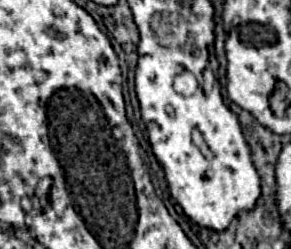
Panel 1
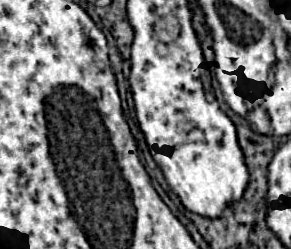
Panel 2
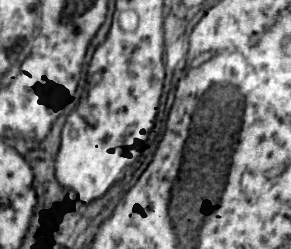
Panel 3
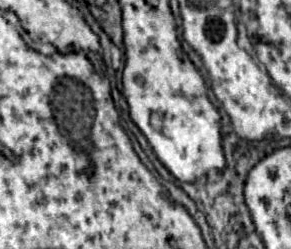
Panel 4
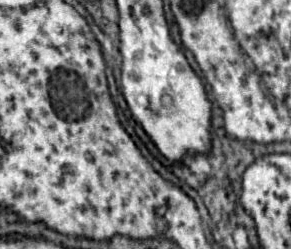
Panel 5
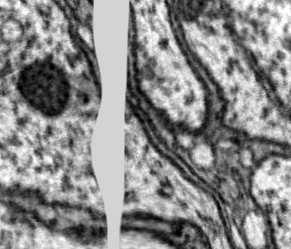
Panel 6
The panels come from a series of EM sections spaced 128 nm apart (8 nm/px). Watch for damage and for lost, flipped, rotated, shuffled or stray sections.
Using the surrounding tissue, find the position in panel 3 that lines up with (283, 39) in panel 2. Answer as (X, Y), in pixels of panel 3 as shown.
(7, 39)

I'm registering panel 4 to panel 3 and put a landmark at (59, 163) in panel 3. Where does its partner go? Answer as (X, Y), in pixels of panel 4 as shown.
(231, 163)

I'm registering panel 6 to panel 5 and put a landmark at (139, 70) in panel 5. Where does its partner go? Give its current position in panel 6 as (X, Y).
(154, 69)

